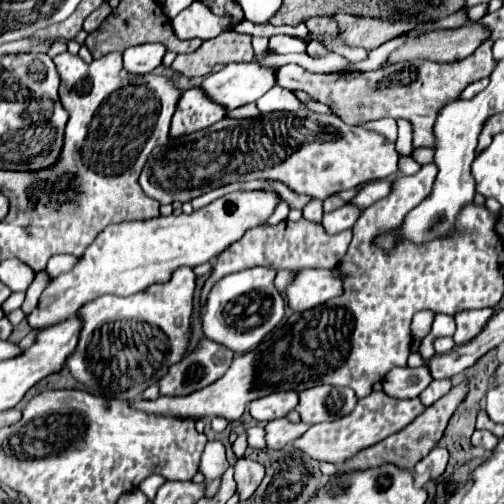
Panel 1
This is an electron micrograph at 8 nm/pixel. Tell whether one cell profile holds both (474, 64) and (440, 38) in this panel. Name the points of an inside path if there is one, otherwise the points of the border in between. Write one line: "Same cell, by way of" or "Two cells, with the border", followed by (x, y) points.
Two cells, with the border (389, 64), (417, 59), (435, 63), (460, 61), (472, 55), (479, 48), (479, 45), (488, 40)

